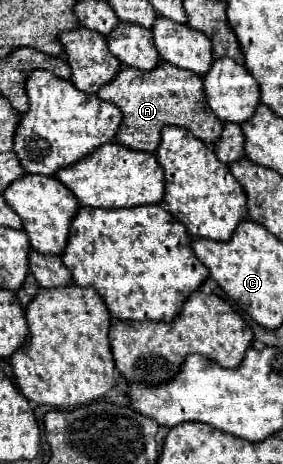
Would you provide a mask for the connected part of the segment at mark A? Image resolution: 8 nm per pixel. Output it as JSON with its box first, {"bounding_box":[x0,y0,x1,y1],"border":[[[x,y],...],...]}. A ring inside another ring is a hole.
{"bounding_box":[98,61,222,153],"border":[[[160,61],[152,71],[120,67],[116,77],[98,89],[98,97],[122,109],[122,123],[114,141],[128,149],[150,153],[156,151],[160,143],[160,129],[164,125],[184,127],[206,143],[216,143],[222,133],[222,121],[216,119],[216,115],[212,115],[210,107],[204,103],[200,75],[178,69],[166,61]]]}

